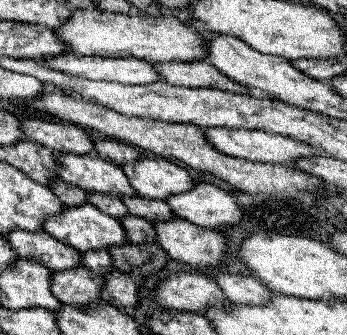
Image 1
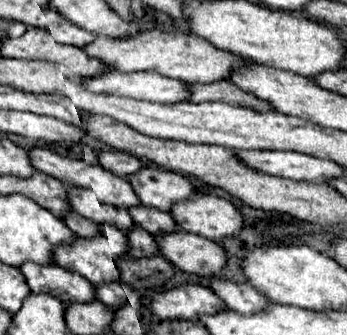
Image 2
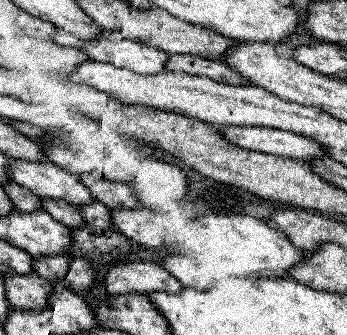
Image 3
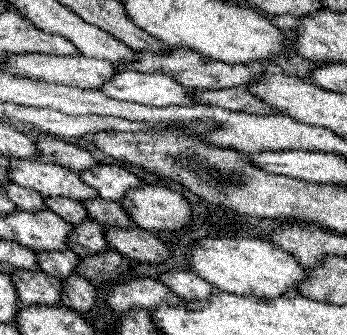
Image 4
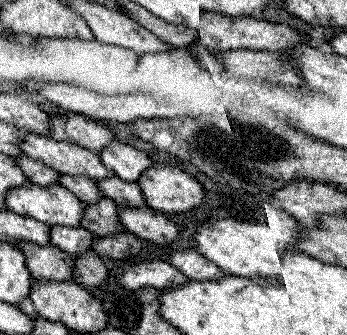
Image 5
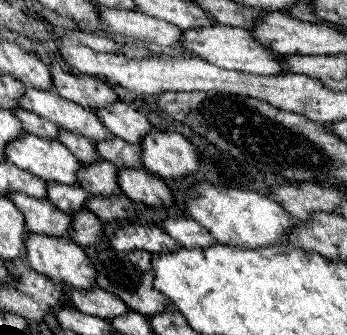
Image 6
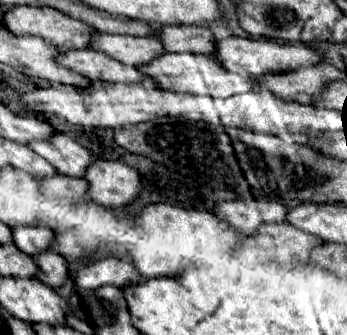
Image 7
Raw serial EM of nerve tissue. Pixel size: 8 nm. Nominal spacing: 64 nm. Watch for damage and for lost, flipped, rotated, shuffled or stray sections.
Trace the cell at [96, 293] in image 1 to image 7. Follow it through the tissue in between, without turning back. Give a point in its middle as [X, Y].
[9, 262]

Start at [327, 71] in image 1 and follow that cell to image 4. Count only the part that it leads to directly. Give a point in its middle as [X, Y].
[341, 78]

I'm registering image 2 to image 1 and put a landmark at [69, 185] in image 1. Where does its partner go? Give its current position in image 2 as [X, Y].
[90, 223]

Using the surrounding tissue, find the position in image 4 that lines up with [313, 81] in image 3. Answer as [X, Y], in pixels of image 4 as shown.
[320, 101]

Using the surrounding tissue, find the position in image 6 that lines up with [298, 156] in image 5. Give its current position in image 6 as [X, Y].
[312, 159]

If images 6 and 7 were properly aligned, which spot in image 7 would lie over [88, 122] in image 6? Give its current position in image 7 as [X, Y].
[40, 164]

